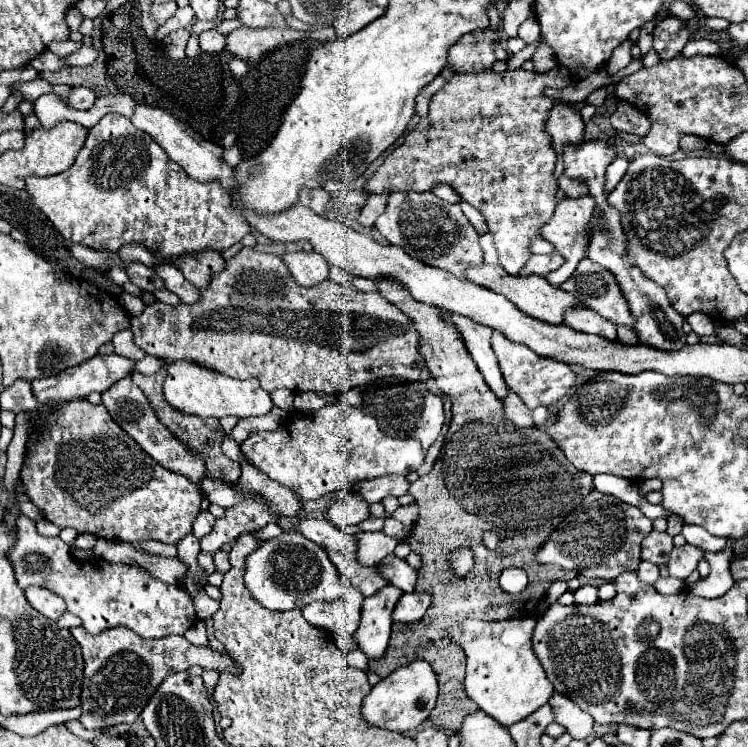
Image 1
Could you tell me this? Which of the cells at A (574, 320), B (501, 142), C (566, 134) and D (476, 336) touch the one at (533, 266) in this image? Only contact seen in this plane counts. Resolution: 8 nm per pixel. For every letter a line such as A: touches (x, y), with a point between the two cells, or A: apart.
A: apart
B: touches (524, 264)
C: apart
D: apart

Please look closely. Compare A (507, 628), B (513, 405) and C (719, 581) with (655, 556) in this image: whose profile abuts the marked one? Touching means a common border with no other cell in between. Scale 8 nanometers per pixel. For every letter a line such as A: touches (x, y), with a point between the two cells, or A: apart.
A: apart
B: apart
C: apart

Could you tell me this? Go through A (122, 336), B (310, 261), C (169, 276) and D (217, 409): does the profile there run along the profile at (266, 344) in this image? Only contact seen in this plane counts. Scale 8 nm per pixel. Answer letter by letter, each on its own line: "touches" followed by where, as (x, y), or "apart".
A: touches (135, 343)
B: touches (295, 279)
C: touches (192, 302)
D: touches (223, 372)

